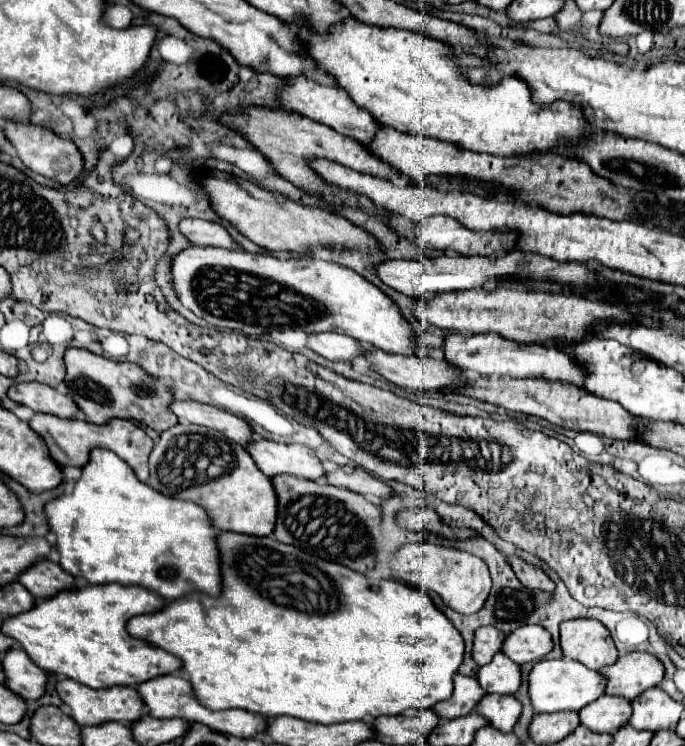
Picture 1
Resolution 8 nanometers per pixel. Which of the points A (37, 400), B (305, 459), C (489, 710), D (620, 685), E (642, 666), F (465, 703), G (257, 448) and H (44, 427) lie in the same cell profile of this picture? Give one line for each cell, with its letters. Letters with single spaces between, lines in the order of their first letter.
A
B G
C
D E
F
H

